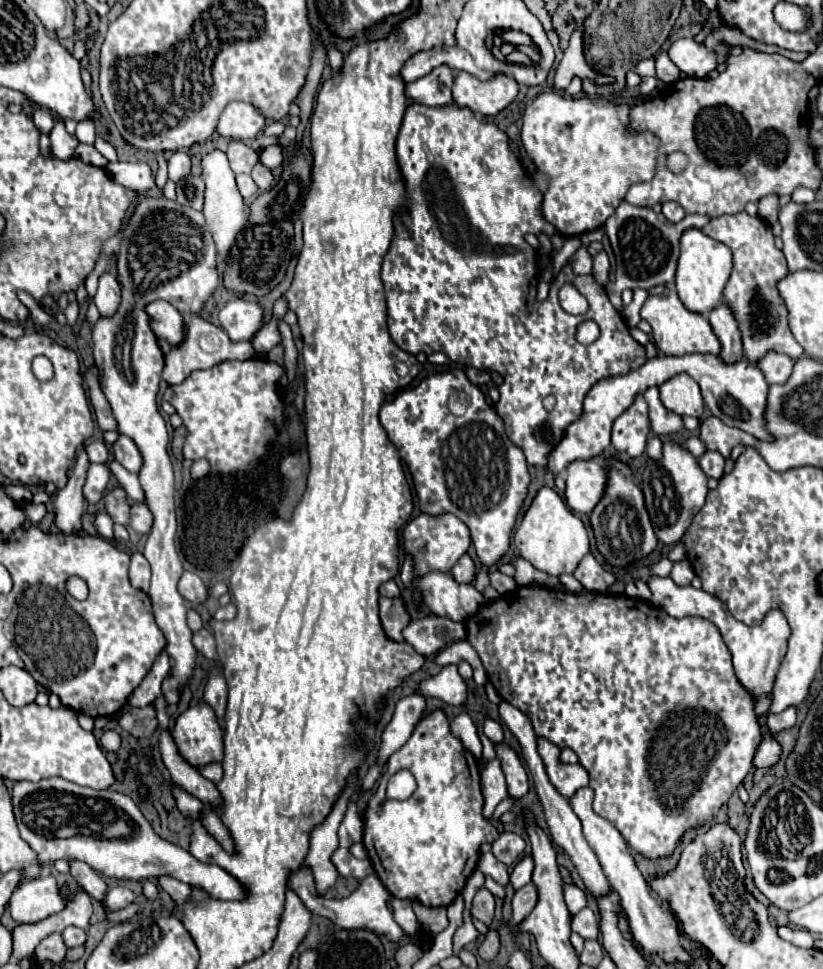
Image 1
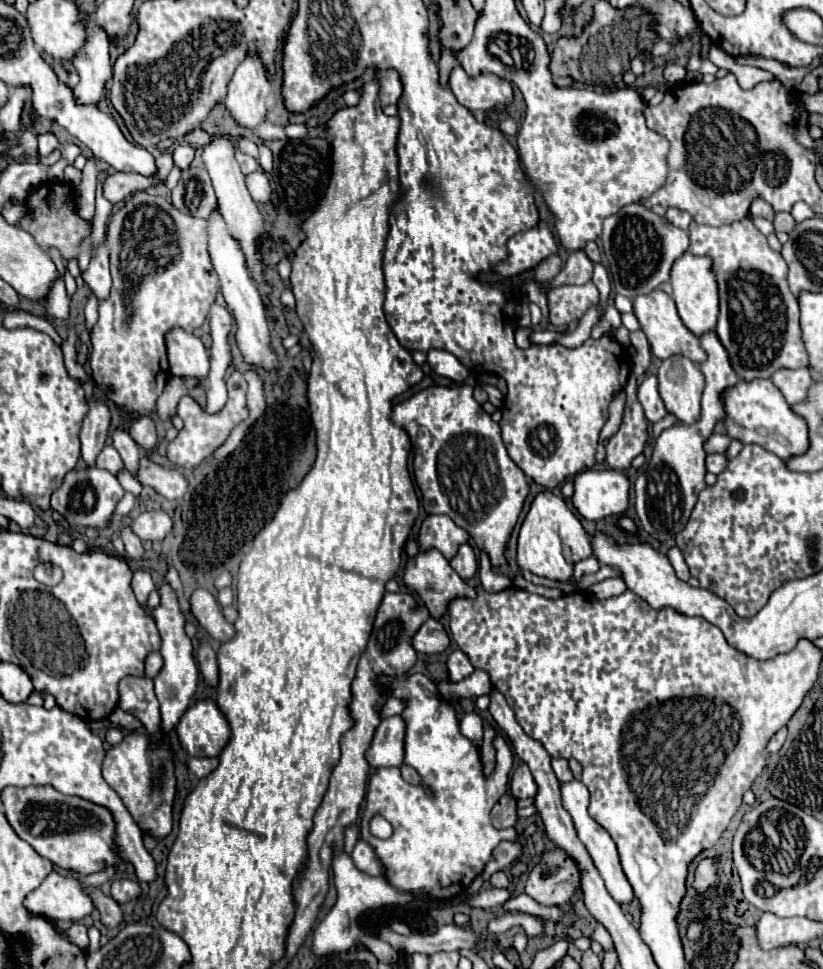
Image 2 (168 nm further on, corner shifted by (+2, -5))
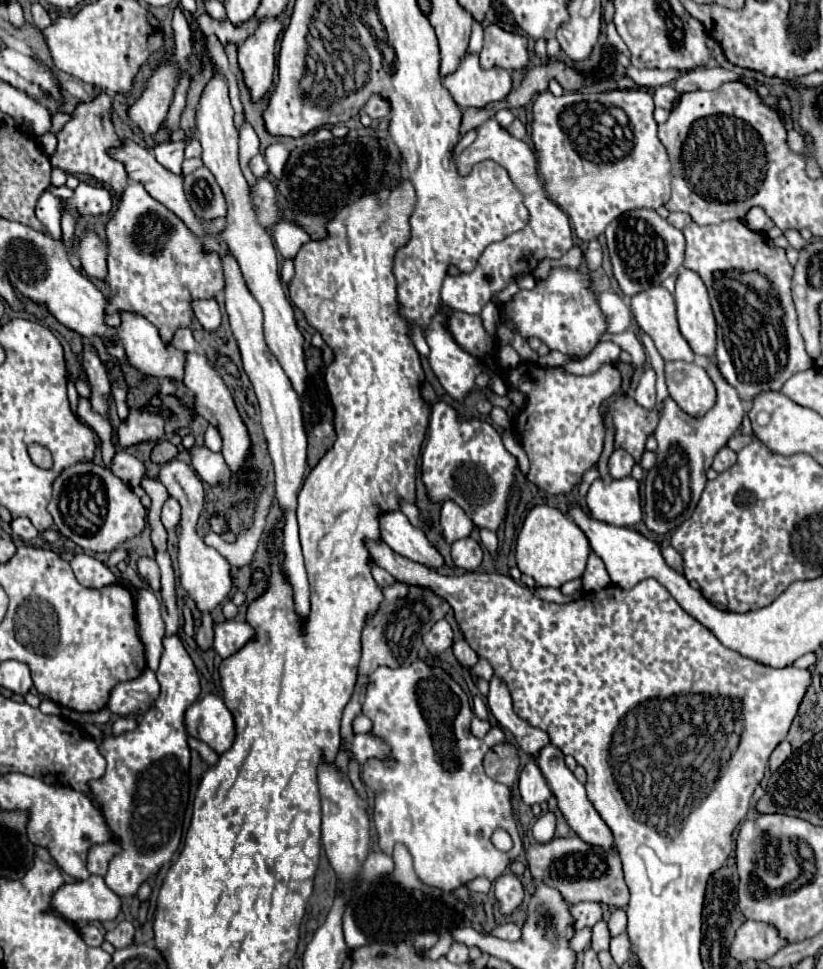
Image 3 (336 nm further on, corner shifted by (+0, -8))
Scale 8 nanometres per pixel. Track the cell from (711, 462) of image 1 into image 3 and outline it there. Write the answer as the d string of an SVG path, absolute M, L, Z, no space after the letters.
M727 446L725 448L721 448L719 452L717 452L717 456L715 456L715 460L713 460L713 470L715 472L723 472L723 470L727 470L727 468L731 468L733 464L735 464L735 460L737 460L737 456L735 456L735 452L733 450L729 450Z

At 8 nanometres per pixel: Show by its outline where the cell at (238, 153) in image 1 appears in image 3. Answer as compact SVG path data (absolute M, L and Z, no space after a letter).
M257 154L257 156L253 156L251 158L251 162L249 162L249 168L251 168L251 172L257 176L257 178L263 178L265 174L267 174L267 164L265 164L265 160L263 160L263 154Z

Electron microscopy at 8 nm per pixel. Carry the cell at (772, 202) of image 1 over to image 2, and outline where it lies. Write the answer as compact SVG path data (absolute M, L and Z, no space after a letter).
M757 199L757 201L753 201L753 205L751 205L751 209L749 209L749 215L751 215L751 217L765 217L765 219L773 221L775 211L771 209L771 205L769 205L769 203L765 203L765 201Z

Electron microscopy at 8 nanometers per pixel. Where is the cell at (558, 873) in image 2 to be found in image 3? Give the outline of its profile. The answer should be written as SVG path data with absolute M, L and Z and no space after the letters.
M579 836L553 838L551 842L545 844L539 842L531 844L527 848L527 866L531 870L531 878L535 884L545 882L547 886L559 890L561 898L567 904L591 900L591 902L603 902L609 906L625 908L629 902L629 890L623 882L623 870L617 852L607 856L607 852L591 844L585 844L583 840L579 840Z

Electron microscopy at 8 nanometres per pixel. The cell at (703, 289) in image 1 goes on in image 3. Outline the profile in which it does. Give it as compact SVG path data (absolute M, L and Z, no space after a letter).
M683 268L675 282L675 304L681 334L695 354L715 354L715 316L709 294L697 272Z

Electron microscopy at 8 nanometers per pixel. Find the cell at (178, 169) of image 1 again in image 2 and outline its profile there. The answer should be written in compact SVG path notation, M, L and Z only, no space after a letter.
M177 145L173 149L173 159L175 159L175 165L181 167L181 169L187 169L193 161L193 155L195 155L195 149L191 145Z

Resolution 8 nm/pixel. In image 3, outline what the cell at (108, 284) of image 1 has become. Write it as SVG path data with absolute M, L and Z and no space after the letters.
M85 232L81 236L77 254L89 278L97 278L97 280L107 278L107 244L101 242L95 232Z

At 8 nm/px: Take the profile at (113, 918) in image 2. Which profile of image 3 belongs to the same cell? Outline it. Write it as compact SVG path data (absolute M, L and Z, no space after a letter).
M123 920L119 922L119 926L115 928L115 932L107 932L105 938L115 946L115 948L125 948L127 944L131 944L133 938L133 924Z

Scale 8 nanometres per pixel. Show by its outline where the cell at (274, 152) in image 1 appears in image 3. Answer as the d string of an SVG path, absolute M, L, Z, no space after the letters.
M271 144L267 150L265 150L265 162L269 166L269 172L279 180L279 176L283 174L283 164L287 162L287 156L289 156L289 150L283 146L283 144Z

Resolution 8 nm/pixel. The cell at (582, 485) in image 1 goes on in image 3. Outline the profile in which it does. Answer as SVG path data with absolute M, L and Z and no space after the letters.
M633 476L603 482L597 478L587 492L587 508L593 518L613 526L633 526L643 518L639 482Z

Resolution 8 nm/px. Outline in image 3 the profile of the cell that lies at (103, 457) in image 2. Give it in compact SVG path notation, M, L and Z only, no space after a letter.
M123 450L115 452L115 456L111 458L111 464L109 464L109 470L131 488L139 486L141 478L145 476L145 466L135 456L131 456Z

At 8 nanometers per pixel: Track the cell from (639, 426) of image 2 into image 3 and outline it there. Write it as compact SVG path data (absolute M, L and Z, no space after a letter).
M615 448L609 458L609 474L611 478L623 478L631 474L635 458L625 448Z

